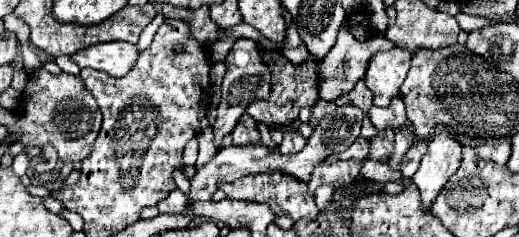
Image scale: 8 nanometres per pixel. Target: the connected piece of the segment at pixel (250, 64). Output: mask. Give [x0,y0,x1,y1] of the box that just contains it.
[213,39,271,151]

